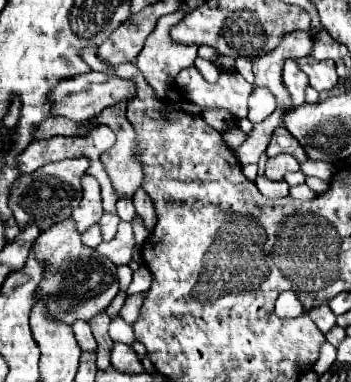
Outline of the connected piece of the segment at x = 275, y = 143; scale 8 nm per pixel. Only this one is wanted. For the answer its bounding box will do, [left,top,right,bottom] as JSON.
[265,126,309,162]

